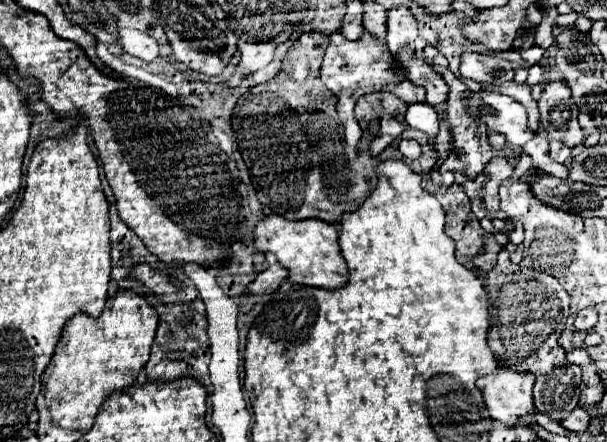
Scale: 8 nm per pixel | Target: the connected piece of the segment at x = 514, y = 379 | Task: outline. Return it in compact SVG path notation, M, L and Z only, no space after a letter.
M498 368L498 372L480 378L476 386L482 390L494 420L506 426L536 424L536 406L532 400L534 376L530 372L516 374L510 368Z

